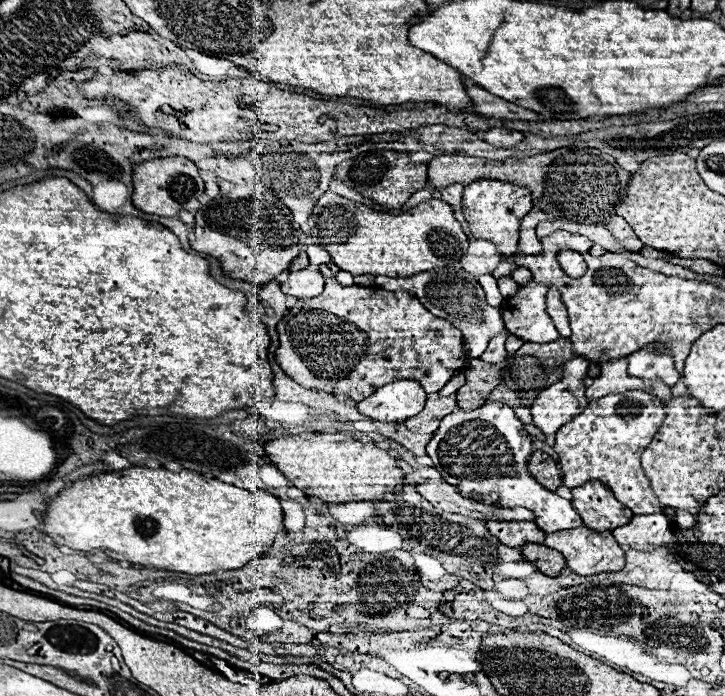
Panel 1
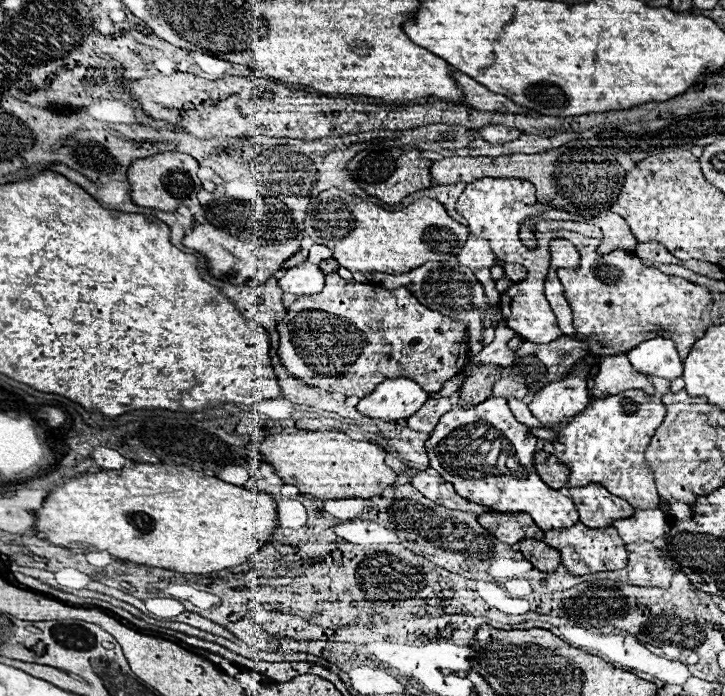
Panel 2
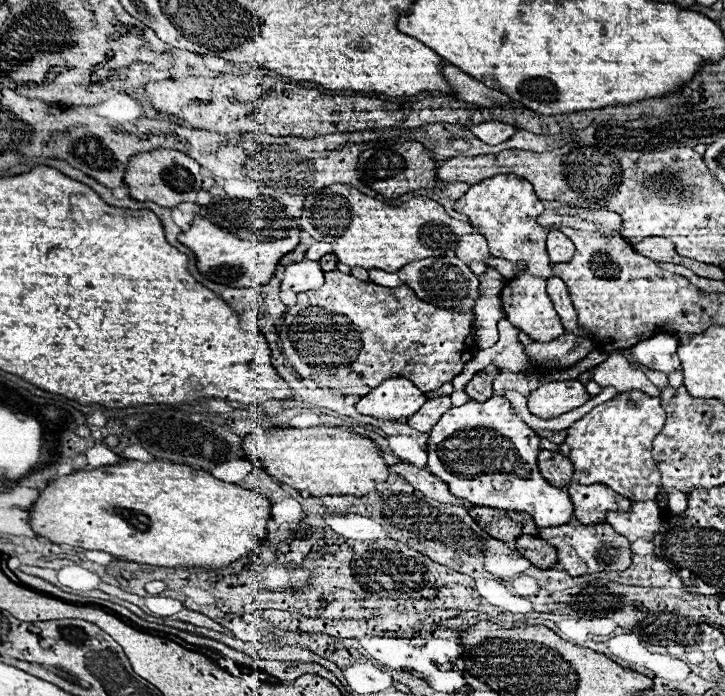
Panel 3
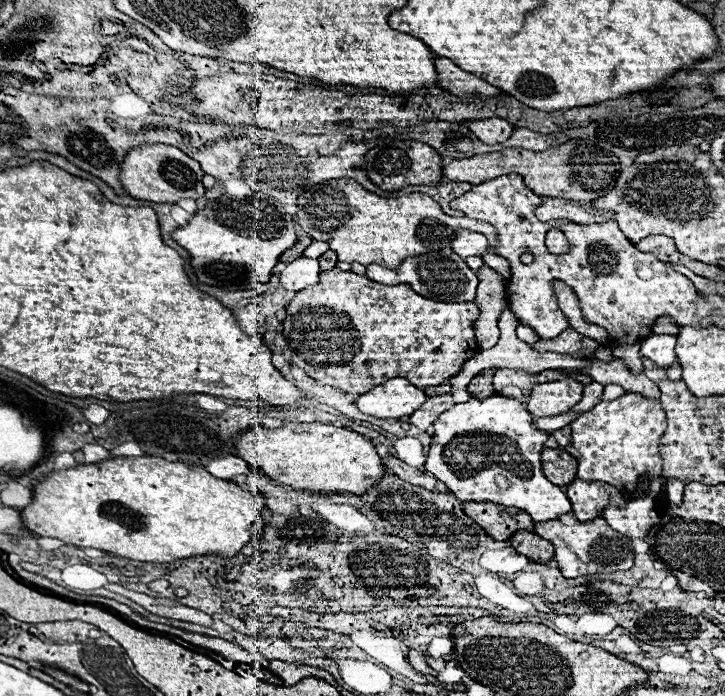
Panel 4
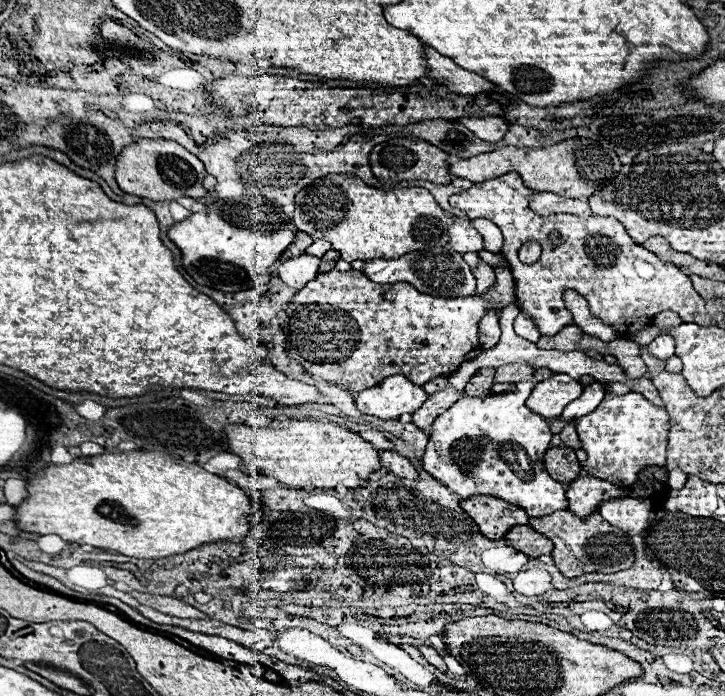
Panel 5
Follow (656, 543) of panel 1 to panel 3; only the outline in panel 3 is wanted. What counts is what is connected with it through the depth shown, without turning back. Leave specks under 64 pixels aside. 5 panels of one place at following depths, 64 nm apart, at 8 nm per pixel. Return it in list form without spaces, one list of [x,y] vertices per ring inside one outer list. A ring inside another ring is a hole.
[[[656,502],[632,504],[630,512],[610,514],[606,520],[614,530],[618,530],[630,542],[634,542],[636,538],[652,540],[662,530],[662,518]]]

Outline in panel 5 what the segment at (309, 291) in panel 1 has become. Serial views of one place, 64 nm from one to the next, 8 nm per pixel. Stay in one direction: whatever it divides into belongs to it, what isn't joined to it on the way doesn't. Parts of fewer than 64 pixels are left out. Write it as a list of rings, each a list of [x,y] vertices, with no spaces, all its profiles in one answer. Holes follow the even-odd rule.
[[[302,254],[296,258],[284,260],[282,266],[278,268],[278,276],[286,286],[294,290],[302,290],[308,282],[312,282],[318,276],[318,264],[320,264],[318,258]]]

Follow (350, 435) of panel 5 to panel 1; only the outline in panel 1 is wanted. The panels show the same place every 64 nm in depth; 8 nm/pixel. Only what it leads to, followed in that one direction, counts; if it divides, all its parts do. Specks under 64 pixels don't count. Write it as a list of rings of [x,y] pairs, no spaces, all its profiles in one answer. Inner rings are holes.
[[[342,432],[282,436],[266,444],[266,454],[292,486],[300,488],[306,496],[316,496],[328,504],[384,500],[386,494],[398,492],[398,486],[406,476],[402,468],[398,468],[398,458],[388,450],[382,450],[376,444],[362,444]]]

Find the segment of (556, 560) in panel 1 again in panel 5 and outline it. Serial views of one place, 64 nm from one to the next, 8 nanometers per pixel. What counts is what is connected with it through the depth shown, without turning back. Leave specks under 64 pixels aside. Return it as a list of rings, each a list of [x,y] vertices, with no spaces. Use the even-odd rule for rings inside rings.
[[[514,526],[508,534],[506,540],[510,540],[510,546],[514,546],[518,552],[530,556],[530,558],[540,558],[540,556],[550,556],[552,554],[552,544],[544,536],[538,536],[534,528],[530,526]]]

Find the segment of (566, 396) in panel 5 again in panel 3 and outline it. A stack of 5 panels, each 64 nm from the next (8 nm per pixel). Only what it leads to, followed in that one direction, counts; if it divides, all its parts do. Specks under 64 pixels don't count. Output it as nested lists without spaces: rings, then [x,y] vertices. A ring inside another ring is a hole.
[[[578,380],[546,382],[530,394],[528,408],[534,416],[548,420],[558,418],[574,408],[580,408],[588,398],[590,394]]]

